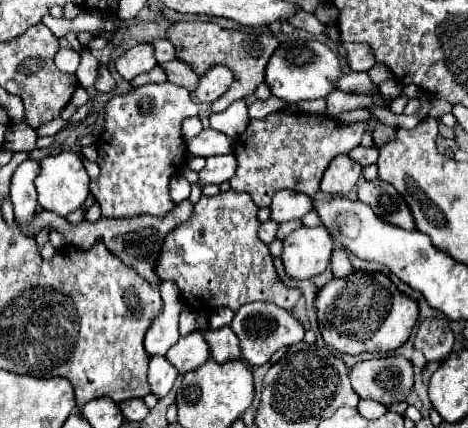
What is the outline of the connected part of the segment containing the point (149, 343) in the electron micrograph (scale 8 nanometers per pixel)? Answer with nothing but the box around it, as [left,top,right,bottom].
[144,280,182,356]

